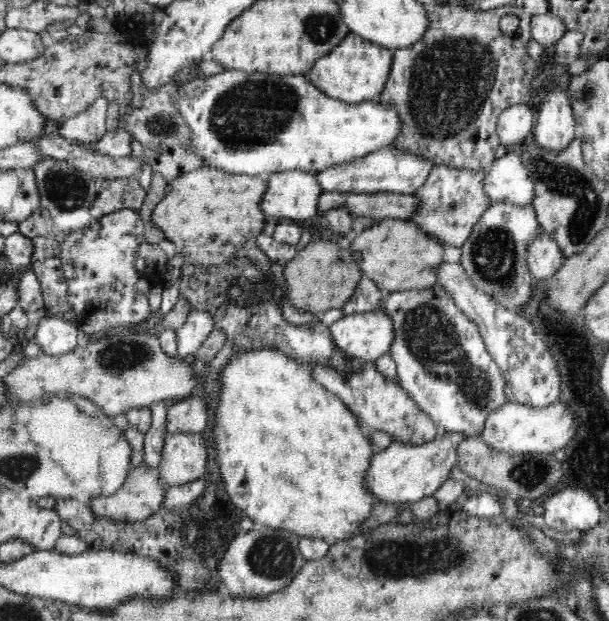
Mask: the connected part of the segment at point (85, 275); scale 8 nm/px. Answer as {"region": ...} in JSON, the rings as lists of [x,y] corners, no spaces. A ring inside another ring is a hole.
{"region":[[[131,209],[104,215],[84,229],[67,231],[61,250],[67,297],[78,318],[96,321],[96,324],[80,324],[82,332],[96,334],[114,326],[138,326],[150,316],[148,298],[134,291],[139,279],[134,269],[134,252],[144,241],[143,218]]]}

